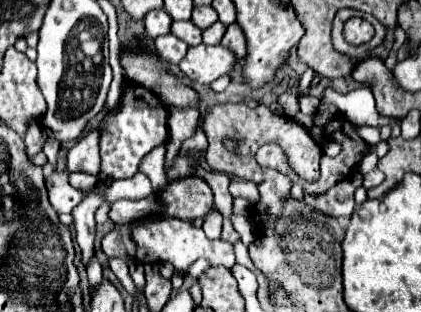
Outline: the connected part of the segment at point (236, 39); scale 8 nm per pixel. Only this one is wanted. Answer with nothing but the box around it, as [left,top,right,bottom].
[221,23,247,61]

